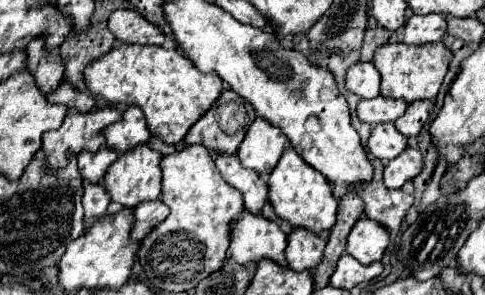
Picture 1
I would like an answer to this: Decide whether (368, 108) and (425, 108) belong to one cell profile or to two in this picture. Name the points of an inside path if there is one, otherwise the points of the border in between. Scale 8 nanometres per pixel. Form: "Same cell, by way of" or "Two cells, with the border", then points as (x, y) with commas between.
Two cells, with the border (394, 122), (399, 117), (402, 117), (405, 114), (408, 104)

